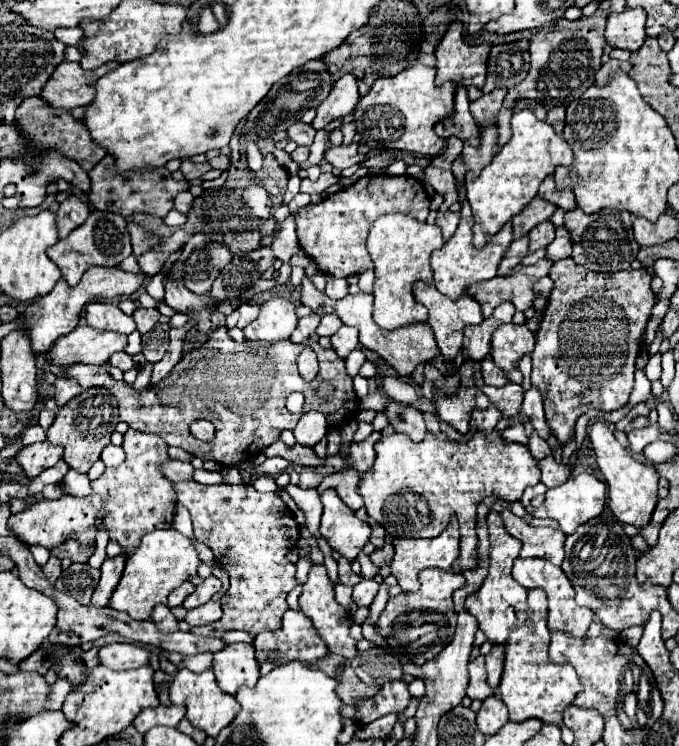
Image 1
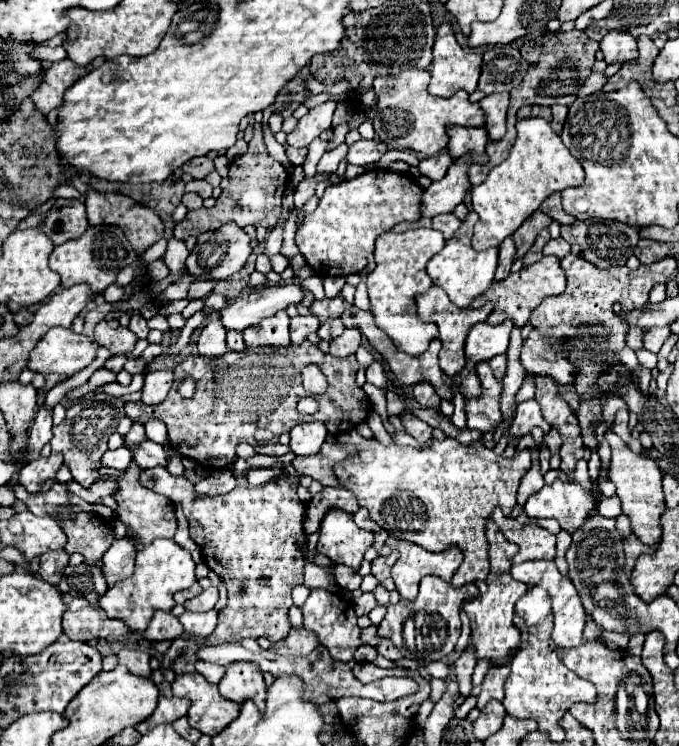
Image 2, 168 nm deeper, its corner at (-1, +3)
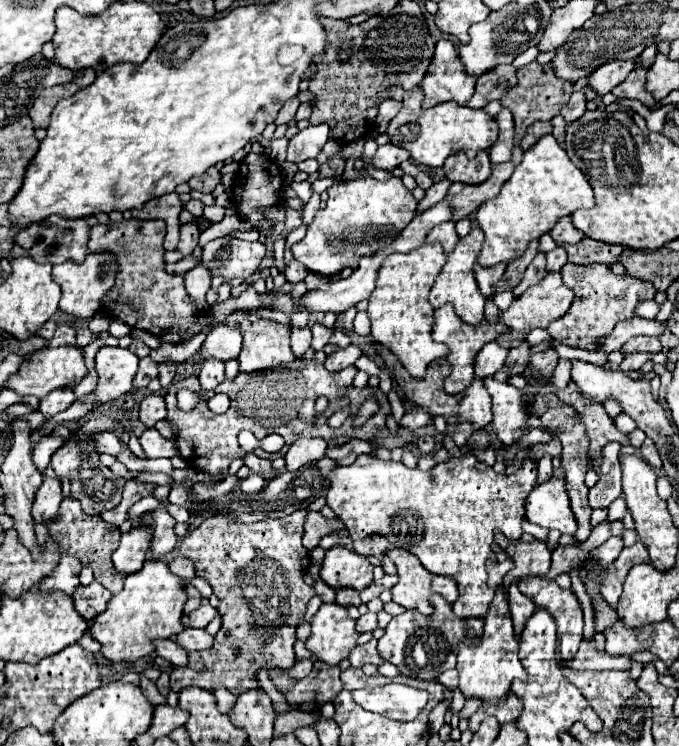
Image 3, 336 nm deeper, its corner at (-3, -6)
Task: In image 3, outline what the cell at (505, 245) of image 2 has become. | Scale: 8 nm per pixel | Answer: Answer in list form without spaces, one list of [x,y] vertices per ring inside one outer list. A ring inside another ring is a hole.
[[[474,264],[474,274],[476,274],[482,296],[492,298],[496,294],[496,284],[504,276],[504,270],[506,270],[506,264],[498,264],[490,268],[482,268],[480,264]]]

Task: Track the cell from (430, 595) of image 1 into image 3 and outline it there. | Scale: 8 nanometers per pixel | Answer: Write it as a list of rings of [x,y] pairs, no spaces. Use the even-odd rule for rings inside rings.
[[[432,594],[430,604],[434,606],[434,614],[430,616],[422,616],[414,610],[394,616],[386,626],[384,636],[378,640],[380,656],[398,666],[404,676],[420,680],[436,680],[444,670],[456,668],[458,642],[464,640],[466,628],[474,628],[478,636],[482,632],[482,618],[458,618],[440,594]]]

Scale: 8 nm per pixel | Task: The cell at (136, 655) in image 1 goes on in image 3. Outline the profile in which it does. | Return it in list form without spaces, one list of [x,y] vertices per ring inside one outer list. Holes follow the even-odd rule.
[[[140,674],[140,688],[142,688],[144,696],[146,696],[154,706],[158,706],[158,704],[166,704],[166,698],[158,692],[156,684],[154,684],[152,680],[148,680],[144,674]]]

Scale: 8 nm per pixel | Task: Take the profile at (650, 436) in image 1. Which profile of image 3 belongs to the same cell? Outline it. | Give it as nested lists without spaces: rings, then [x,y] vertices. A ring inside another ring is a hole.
[[[646,438],[644,444],[640,446],[640,454],[642,454],[642,458],[644,458],[654,470],[660,470],[660,468],[662,468],[662,460],[660,460],[658,450],[656,450],[656,446],[654,446],[654,442],[652,442],[650,438]]]

